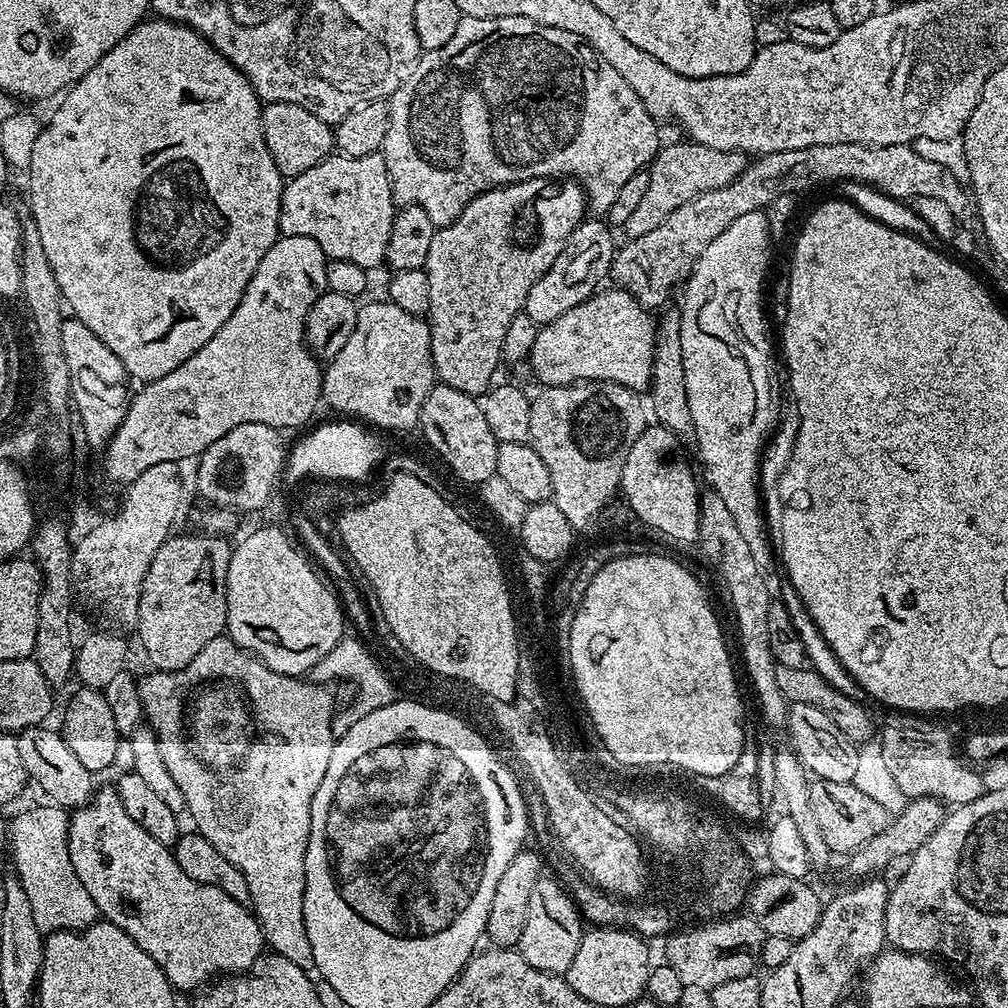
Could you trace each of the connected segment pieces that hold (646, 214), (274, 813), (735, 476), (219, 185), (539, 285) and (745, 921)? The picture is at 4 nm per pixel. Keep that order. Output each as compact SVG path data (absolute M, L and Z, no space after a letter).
M695 142L683 143L665 143L656 153L655 160L647 169L650 186L646 195L642 197L642 202L634 210L634 214L630 214L630 218L626 218L622 226L622 232L625 232L628 240L642 238L642 234L650 234L650 230L656 229L663 220L670 218L674 210L686 206L686 202L710 190L718 190L734 182L734 178L741 176L750 165L749 157L742 152L714 150L710 146L702 146Z
M227 638L212 640L202 650L198 650L198 658L190 662L182 670L177 672L161 672L159 670L149 671L149 676L145 680L139 681L140 704L143 708L143 715L147 718L147 727L158 738L160 743L160 753L166 761L166 766L170 769L170 774L174 774L174 782L178 790L182 790L184 807L187 815L192 815L195 831L208 839L216 847L218 854L226 858L237 870L246 878L248 887L248 899L251 911L260 922L260 929L264 935L264 943L275 955L288 958L297 966L307 969L312 964L312 951L310 950L310 938L306 938L306 926L304 925L304 891L306 890L306 850L308 849L308 839L310 838L310 806L314 802L314 794L318 790L318 785L322 782L322 777L326 774L326 766L330 766L330 754L334 743L334 733L332 722L337 715L336 700L328 693L329 689L325 685L315 682L307 682L295 676L283 676L270 666L266 666L247 652L244 648L239 648L236 643Z
M761 210L744 214L742 218L732 222L726 230L722 230L722 234L718 234L718 238L714 238L714 242L710 242L710 246L706 246L706 250L700 255L696 261L696 267L693 268L691 276L686 281L684 292L684 304L680 308L680 317L682 318L682 330L680 337L682 338L682 358L684 359L684 369L686 370L686 394L690 402L690 418L694 429L694 441L700 447L700 460L704 463L704 472L708 475L711 491L717 492L722 498L722 502L726 502L726 506L730 509L730 515L734 518L734 522L738 525L738 530L742 533L742 538L746 542L746 546L750 546L750 555L754 557L754 562L758 562L758 570L766 578L772 578L776 568L778 572L778 560L774 555L774 548L768 545L768 533L770 528L766 523L765 509L762 507L761 495L761 459L762 459L762 441L767 435L766 428L768 426L768 359L772 356L772 344L768 341L768 324L764 321L766 318L766 284L764 288L764 279L768 276L768 259L772 256L772 247L774 241L770 230L768 229L768 213Z
M145 18L140 21L140 25L134 31L126 34L126 38L122 38L118 42L118 46L114 46L114 50L107 52L77 84L73 84L71 88L67 89L60 102L61 104L56 108L56 113L52 116L52 121L49 124L47 121L41 127L38 142L34 142L30 166L26 170L28 200L32 203L31 219L35 220L38 226L38 238L42 238L42 250L46 250L50 270L54 270L54 278L60 287L63 303L67 305L70 312L70 307L72 307L71 315L75 319L81 320L86 326L90 326L90 330L94 334L98 334L98 338L102 338L102 342L106 342L106 346L110 346L110 350L114 350L114 354L118 354L122 366L127 370L133 381L157 380L174 370L178 370L178 366L182 366L182 362L186 362L186 358L190 358L195 352L202 350L202 346L206 346L206 342L210 342L210 338L214 338L214 334L218 334L218 330L228 321L230 314L234 314L250 278L254 278L254 270L258 270L258 262L262 262L266 250L270 250L272 243L280 236L280 199L284 193L286 180L285 177L280 175L278 166L274 166L274 158L270 158L270 150L266 150L266 142L262 138L262 130L260 129L262 101L255 90L252 89L252 83L214 45L208 43L207 40L203 40L192 28L188 28L184 24L175 24L172 20Z
M591 218L581 220L580 225L570 234L562 254L558 254L554 266L550 266L550 270L546 270L546 274L542 274L542 278L538 278L534 286L530 286L530 294L526 294L522 312L538 326L554 322L554 318L562 318L566 310L591 298L605 283L603 280L609 279L618 244L612 241L613 229L603 219L592 219L596 220Z
M733 914L708 923L700 922L695 926L697 928L688 928L685 932L673 931L667 937L668 945L664 948L668 955L665 956L666 962L674 974L682 978L685 989L711 990L714 986L722 986L722 982L746 978L757 971L765 935L762 926L758 926L751 915Z

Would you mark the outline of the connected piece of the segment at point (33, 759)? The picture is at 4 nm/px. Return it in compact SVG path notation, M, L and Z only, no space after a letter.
M48 726L24 728L15 733L18 742L18 755L22 758L22 766L26 766L26 774L33 785L37 784L53 805L65 810L84 807L92 798L94 791L94 773L86 770L82 762L78 762L74 750L65 742L59 731L51 732Z

